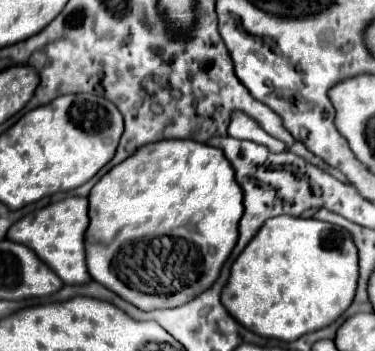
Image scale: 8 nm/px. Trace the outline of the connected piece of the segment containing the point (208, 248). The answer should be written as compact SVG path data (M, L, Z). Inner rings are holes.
M193 140L141 146L125 162L113 166L89 194L91 222L85 232L89 274L141 310L177 308L219 278L221 266L237 244L241 214L243 192L219 148ZM161 236L183 238L191 244L157 240Z

